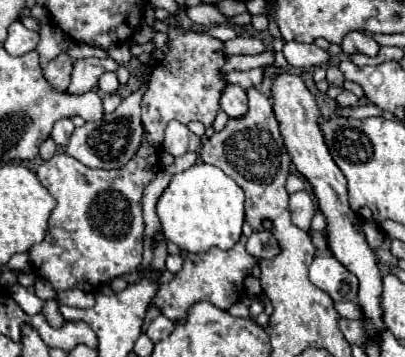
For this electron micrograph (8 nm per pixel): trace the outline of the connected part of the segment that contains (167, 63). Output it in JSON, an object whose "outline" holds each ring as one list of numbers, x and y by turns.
{"outline":[[155,22,155,30,165,32,169,36,165,58,153,68,149,78,149,88,141,100,143,110,143,128,147,134,147,142,151,146,161,148,163,142,163,130,171,120,177,120,181,124,189,124,191,120,199,120,205,128,213,126,213,120,219,112,219,100,221,90,229,84,221,72,221,66,225,64,225,44,209,34,193,32,181,26,171,26,167,22]]}

